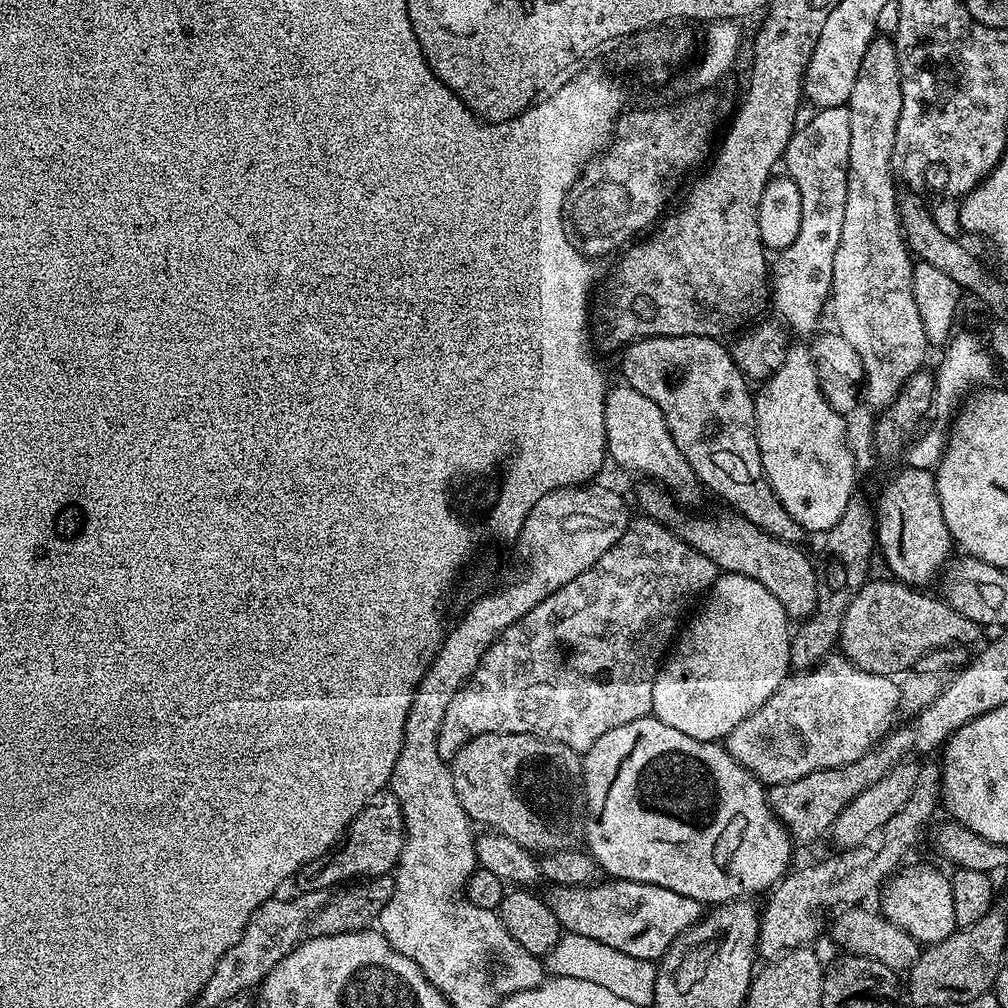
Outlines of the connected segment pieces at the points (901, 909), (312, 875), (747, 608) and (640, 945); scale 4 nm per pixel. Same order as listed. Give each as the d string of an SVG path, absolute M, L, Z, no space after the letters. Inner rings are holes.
M901 867L883 885L879 893L879 911L890 922L894 922L894 926L906 930L910 938L920 941L921 945L932 945L950 938L952 932L957 929L951 879L947 875L943 876L936 868L908 867Z
M385 790L379 796L375 796L354 817L352 825L348 828L339 847L331 854L305 864L296 873L294 884L297 884L304 892L324 892L327 888L333 887L332 889L335 889L337 886L347 885L357 878L387 876L394 868L393 861L391 859L388 861L388 856L399 858L402 854L403 845L404 819L402 818L402 806L398 806L398 798L394 798L391 790Z
M737 572L717 575L706 599L704 609L689 622L688 632L679 633L671 649L672 657L670 652L656 673L651 715L695 740L720 742L738 722L758 710L790 674L790 617L782 610L782 602L778 602L762 582Z
M615 878L605 881L605 884L593 882L578 888L549 887L546 899L564 932L606 942L606 946L614 946L614 950L622 950L622 954L630 954L630 958L656 962L666 954L674 938L697 923L702 915L700 901L666 890L666 886Z

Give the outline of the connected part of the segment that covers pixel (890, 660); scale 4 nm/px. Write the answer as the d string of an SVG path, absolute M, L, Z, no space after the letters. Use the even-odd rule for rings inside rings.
M895 578L887 579L869 579L854 593L848 609L845 610L838 648L855 668L861 668L870 674L895 677L896 672L904 674L915 669L921 658L930 652L944 650L949 646L965 646L964 644L972 644L979 638L980 632L982 632L981 625L970 622L970 618L962 618L962 614L955 612L943 599L935 600L934 597L924 593L927 591L902 584Z

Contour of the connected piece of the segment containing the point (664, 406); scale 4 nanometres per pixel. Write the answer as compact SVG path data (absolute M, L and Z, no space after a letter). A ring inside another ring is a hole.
M650 336L637 339L623 349L623 379L628 387L638 390L638 394L646 394L646 398L650 398L650 402L654 402L654 406L662 410L662 418L666 418L666 426L674 438L674 446L682 450L686 462L690 462L697 480L707 491L709 488L718 499L725 500L732 507L729 509L735 515L746 518L766 534L776 536L779 540L795 541L795 536L798 535L796 523L776 501L776 495L764 476L756 437L753 389L748 389L749 381L735 364L731 351L720 344L719 339L700 336Z

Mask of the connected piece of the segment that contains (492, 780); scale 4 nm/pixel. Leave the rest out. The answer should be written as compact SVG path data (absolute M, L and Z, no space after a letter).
M487 732L471 739L449 763L454 790L473 823L510 837L536 854L575 849L583 837L583 759L579 753L538 736Z

